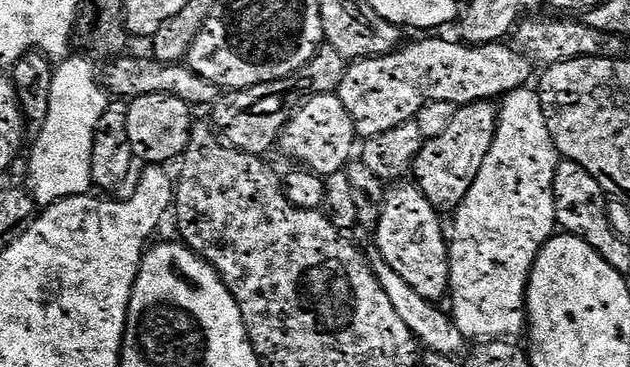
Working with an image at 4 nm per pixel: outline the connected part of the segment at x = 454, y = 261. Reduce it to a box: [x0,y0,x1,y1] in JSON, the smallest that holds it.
[448,86,559,341]

